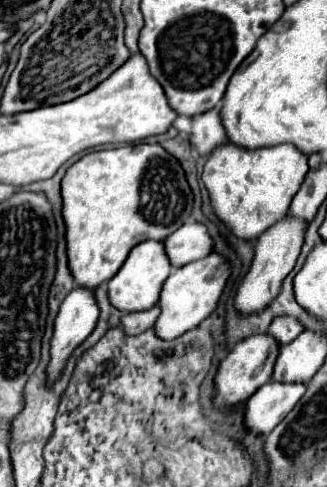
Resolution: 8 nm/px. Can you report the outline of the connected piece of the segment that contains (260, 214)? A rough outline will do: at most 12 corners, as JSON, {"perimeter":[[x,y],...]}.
{"perimeter":[[226,142],[202,182],[214,214],[254,242],[288,214],[308,158]]}

